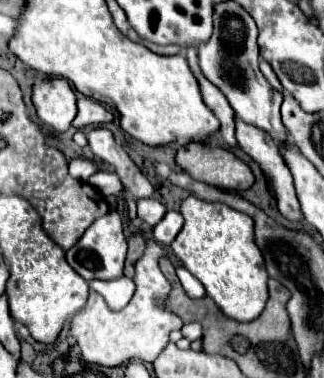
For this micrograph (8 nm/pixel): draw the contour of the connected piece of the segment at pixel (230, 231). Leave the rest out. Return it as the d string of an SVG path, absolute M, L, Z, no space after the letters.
M194 195L182 201L180 213L186 223L170 249L184 267L200 279L206 295L234 321L252 321L268 301L268 275L262 253L254 243L254 221L224 203L206 203Z

